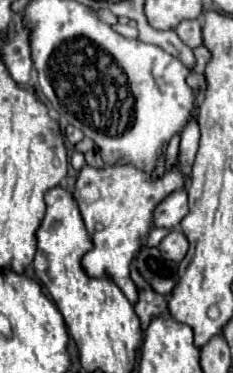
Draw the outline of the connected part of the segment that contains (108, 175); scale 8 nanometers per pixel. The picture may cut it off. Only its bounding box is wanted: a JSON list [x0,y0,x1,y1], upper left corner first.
[73,165,185,303]

